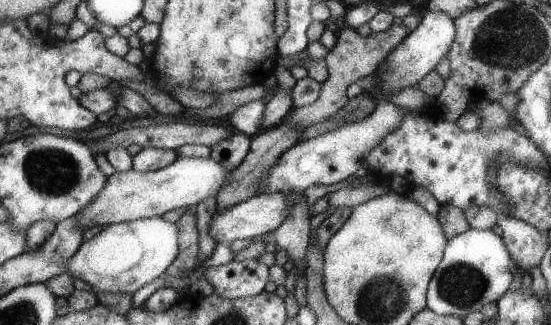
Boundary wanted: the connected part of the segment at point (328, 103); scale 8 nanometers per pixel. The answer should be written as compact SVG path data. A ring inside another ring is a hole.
M396 21L387 30L381 32L371 31L367 36L361 36L356 29L340 29L336 37L336 43L324 56L328 75L320 84L320 93L317 98L302 107L291 107L279 124L263 129L250 137L250 152L227 175L225 182L217 191L215 210L224 211L256 194L256 190L262 185L262 176L268 173L270 166L278 159L278 156L298 141L298 137L305 128L340 111L343 105L348 102L348 98L345 96L347 86L359 80L359 78L373 74L377 65L400 40L403 40L408 35L409 30L410 27L406 27L400 21Z

